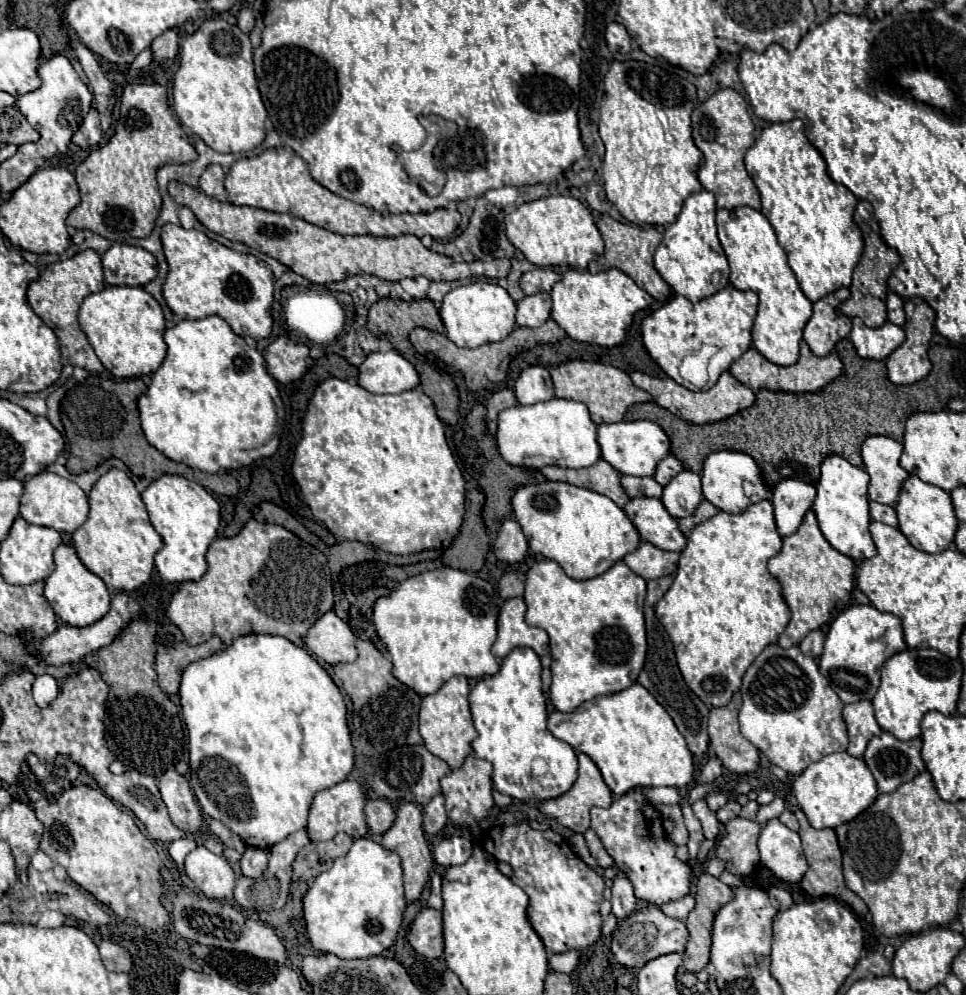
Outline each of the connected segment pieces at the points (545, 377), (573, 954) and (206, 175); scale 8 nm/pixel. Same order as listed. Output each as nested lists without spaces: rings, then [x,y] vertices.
[[[540,365],[524,369],[520,377],[516,379],[514,391],[516,391],[516,399],[520,405],[534,405],[534,403],[548,401],[554,397],[550,373]]]
[[[566,951],[566,953],[558,953],[558,955],[550,955],[548,963],[554,971],[572,973],[574,967],[578,965],[578,951]]]
[[[208,165],[206,171],[200,175],[198,187],[202,189],[202,193],[206,193],[212,199],[218,199],[218,201],[228,199],[228,193],[224,189],[224,171],[220,165]]]

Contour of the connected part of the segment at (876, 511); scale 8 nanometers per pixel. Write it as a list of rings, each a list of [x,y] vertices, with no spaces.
[[[870,501],[870,517],[874,521],[880,521],[880,523],[886,523],[886,525],[892,525],[892,527],[898,525],[896,511],[890,505],[882,505],[882,503],[876,503],[876,501]]]

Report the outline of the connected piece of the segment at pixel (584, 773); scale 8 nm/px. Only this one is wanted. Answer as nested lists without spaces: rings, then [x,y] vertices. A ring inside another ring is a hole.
[[[578,753],[578,765],[580,765],[580,769],[578,769],[576,783],[564,795],[560,795],[556,799],[542,801],[538,805],[538,809],[544,815],[548,815],[548,817],[558,819],[564,827],[568,827],[572,831],[578,831],[578,833],[584,833],[588,829],[588,825],[590,825],[590,815],[588,815],[590,807],[594,807],[594,805],[598,805],[598,807],[610,807],[610,803],[612,803],[612,791],[606,787],[604,779],[602,779],[602,775],[598,771],[598,767],[594,765],[594,761],[588,755]]]

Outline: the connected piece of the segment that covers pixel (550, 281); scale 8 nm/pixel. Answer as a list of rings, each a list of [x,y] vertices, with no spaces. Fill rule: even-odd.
[[[534,269],[534,271],[528,271],[520,277],[520,289],[526,293],[526,295],[532,295],[532,293],[538,293],[538,291],[550,291],[552,285],[560,279],[560,273],[552,271],[552,269]]]

